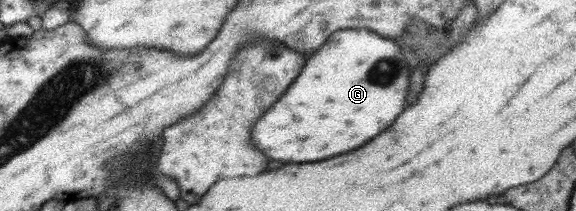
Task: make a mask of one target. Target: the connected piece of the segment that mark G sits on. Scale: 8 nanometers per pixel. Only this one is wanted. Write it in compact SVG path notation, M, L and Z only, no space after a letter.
M342 29L332 33L312 55L312 61L310 57L306 59L304 69L286 93L258 119L258 125L252 129L254 145L266 157L284 163L312 163L364 145L390 127L390 123L402 113L410 77L408 65L400 55L400 47L391 38L378 37L366 29Z

